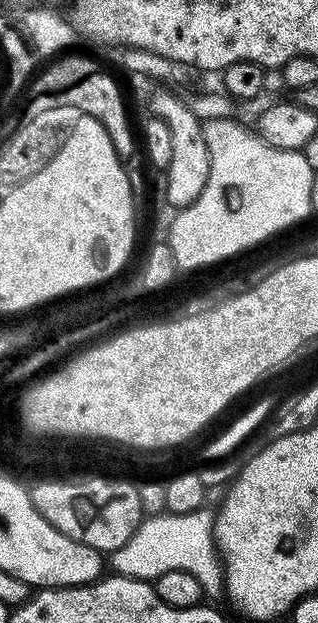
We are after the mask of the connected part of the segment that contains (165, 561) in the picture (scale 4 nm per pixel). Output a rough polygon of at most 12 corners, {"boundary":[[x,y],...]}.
{"boundary":[[208,509],[149,514],[116,551],[115,574],[154,581],[182,569],[221,594]]}

